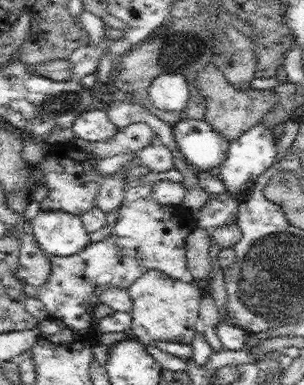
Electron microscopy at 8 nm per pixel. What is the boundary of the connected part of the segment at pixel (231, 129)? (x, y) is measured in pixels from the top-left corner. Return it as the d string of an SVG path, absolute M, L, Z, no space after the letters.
M210 61L197 73L195 86L206 99L204 121L213 125L213 128L229 141L241 137L251 127L260 125L263 116L267 115L279 103L279 95L274 88L254 90L249 87L247 90L237 90L223 75L223 72L219 71Z

